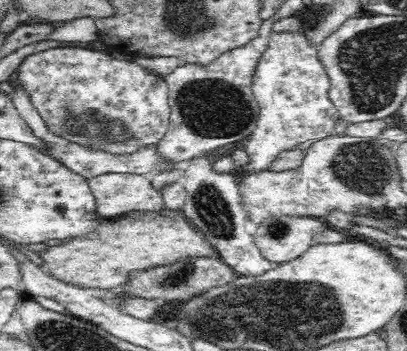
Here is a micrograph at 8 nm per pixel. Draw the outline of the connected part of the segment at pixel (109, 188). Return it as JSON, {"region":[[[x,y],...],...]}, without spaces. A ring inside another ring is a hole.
{"region":[[[103,173],[88,178],[88,183],[102,218],[130,211],[164,210],[163,197],[154,189],[147,175]]]}

